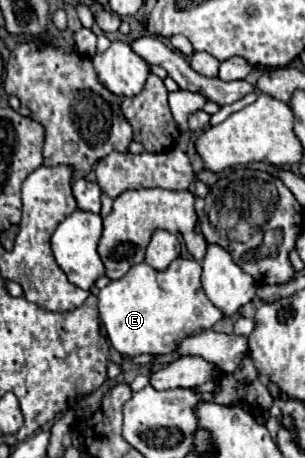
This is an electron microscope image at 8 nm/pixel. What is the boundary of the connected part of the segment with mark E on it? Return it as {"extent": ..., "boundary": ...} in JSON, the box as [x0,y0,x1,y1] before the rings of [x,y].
{"extent":[98,258,224,356],"boundary":[[[176,258],[166,270],[154,270],[146,262],[140,262],[140,264],[132,266],[122,278],[112,280],[108,286],[104,286],[98,294],[98,312],[100,312],[100,322],[110,338],[110,344],[120,354],[128,354],[128,356],[170,354],[170,352],[174,352],[176,344],[182,338],[200,334],[202,330],[210,330],[218,320],[224,318],[224,314],[206,298],[206,294],[202,290],[200,274],[202,274],[202,268],[196,260]]]}

